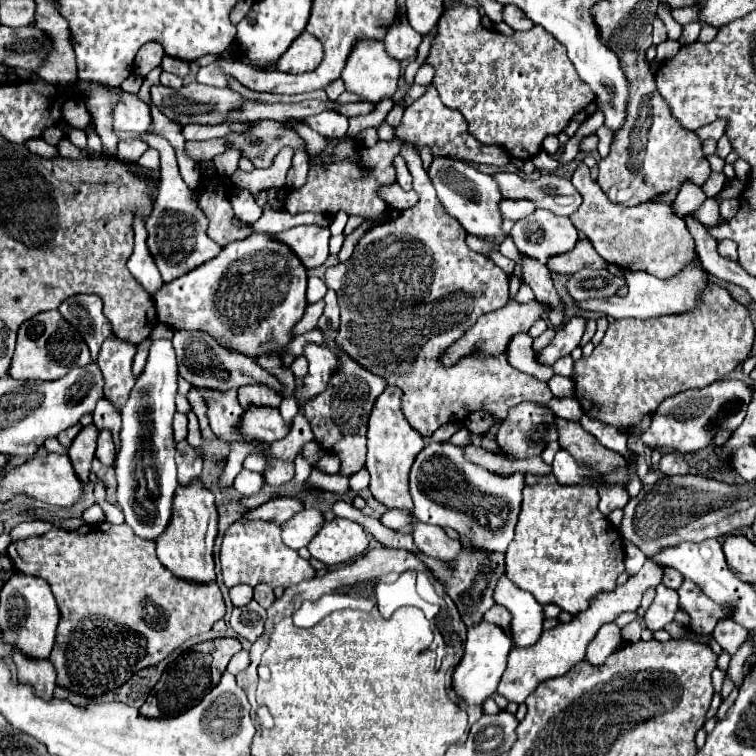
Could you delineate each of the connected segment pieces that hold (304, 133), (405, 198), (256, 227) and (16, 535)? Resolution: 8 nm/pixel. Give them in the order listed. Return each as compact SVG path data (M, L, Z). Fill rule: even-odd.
M287 119L287 123L293 125L293 129L307 141L307 153L309 155L319 155L325 147L327 147L327 141L325 137L317 135L313 129L309 129L301 119Z
M393 181L389 185L381 185L381 189L377 189L377 195L399 211L403 211L407 207L413 207L417 203L417 193L415 191L411 191L411 193L403 191L397 181Z
M265 205L263 207L263 215L259 221L255 221L251 227L251 231L259 233L281 233L285 229L291 229L295 225L329 225L329 217L327 215L321 215L321 213L297 213L297 215L291 215L289 211L285 209L279 209L279 207L271 207L271 205Z
M33 519L33 521L23 521L23 523L15 525L9 535L11 535L13 541L17 541L17 539L23 539L23 537L29 537L29 535L37 535L39 531L49 531L49 529L55 529L55 527L57 527L55 523Z

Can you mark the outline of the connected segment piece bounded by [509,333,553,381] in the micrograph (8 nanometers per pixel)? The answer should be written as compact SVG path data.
M517 333L517 335L513 335L513 339L509 343L509 363L515 369L523 371L523 373L535 375L537 379L543 379L543 381L551 379L551 375L553 375L551 369L535 363L535 359L533 359L533 347L531 345L533 345L533 339L529 337L529 333Z

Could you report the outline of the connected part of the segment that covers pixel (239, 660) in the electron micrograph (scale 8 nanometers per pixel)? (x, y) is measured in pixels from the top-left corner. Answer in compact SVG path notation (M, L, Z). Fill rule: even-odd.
M239 651L239 653L229 661L227 671L233 673L233 675L237 675L237 673L243 671L247 665L249 665L249 653L247 653L247 651Z

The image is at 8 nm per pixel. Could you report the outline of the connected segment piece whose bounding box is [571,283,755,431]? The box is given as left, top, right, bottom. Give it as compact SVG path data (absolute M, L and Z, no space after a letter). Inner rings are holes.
M709 283L705 293L701 295L701 305L691 313L667 315L659 319L621 319L611 323L591 357L573 365L573 393L587 417L627 431L629 427L637 427L645 415L655 413L657 405L663 399L725 379L725 375L729 375L739 363L749 357L753 341L755 329L747 309L737 303L723 287Z

